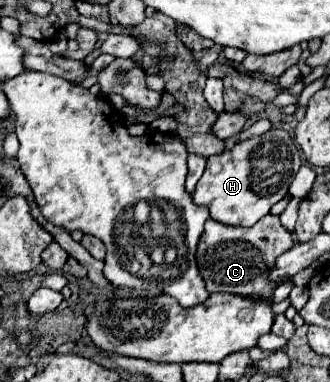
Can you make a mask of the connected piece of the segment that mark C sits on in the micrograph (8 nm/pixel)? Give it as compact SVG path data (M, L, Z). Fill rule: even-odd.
M266 215L260 219L260 223L248 229L228 227L216 223L214 219L208 219L198 243L196 263L208 293L258 293L262 297L270 297L276 289L276 283L268 279L268 271L274 267L276 257L288 251L292 245L292 233L280 225L280 219L276 215Z

